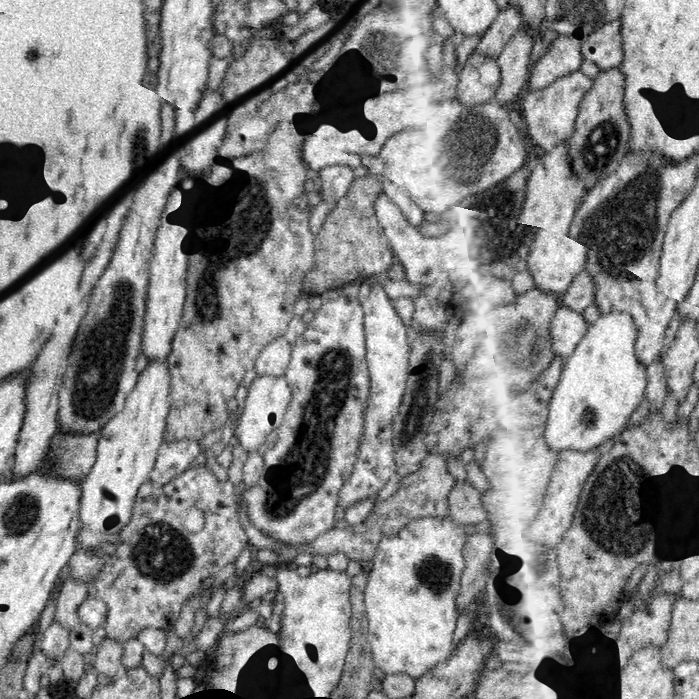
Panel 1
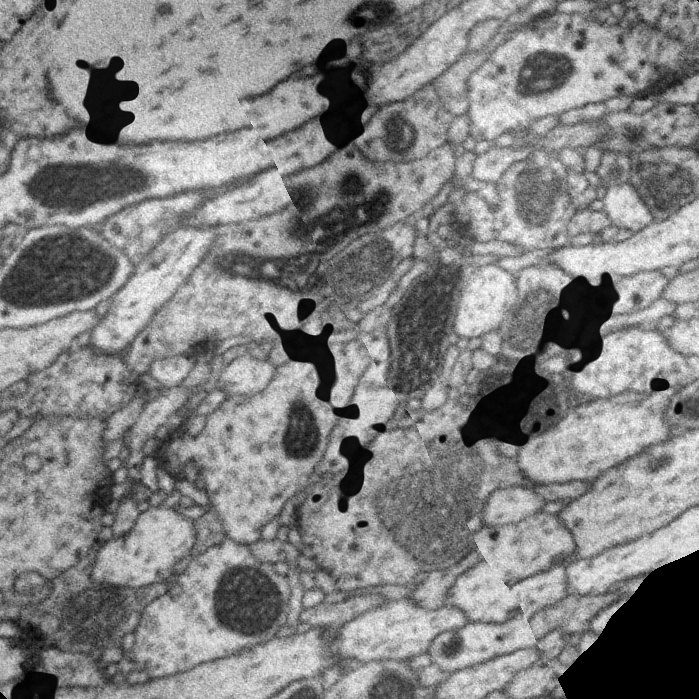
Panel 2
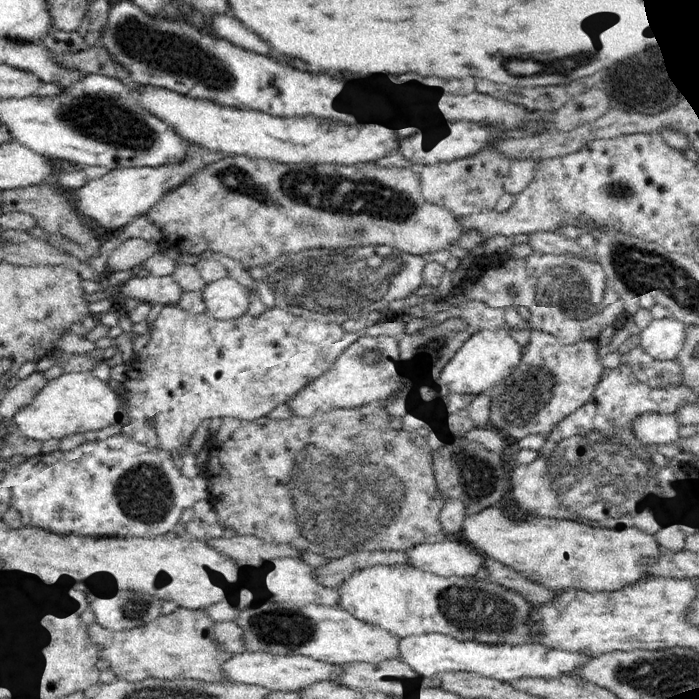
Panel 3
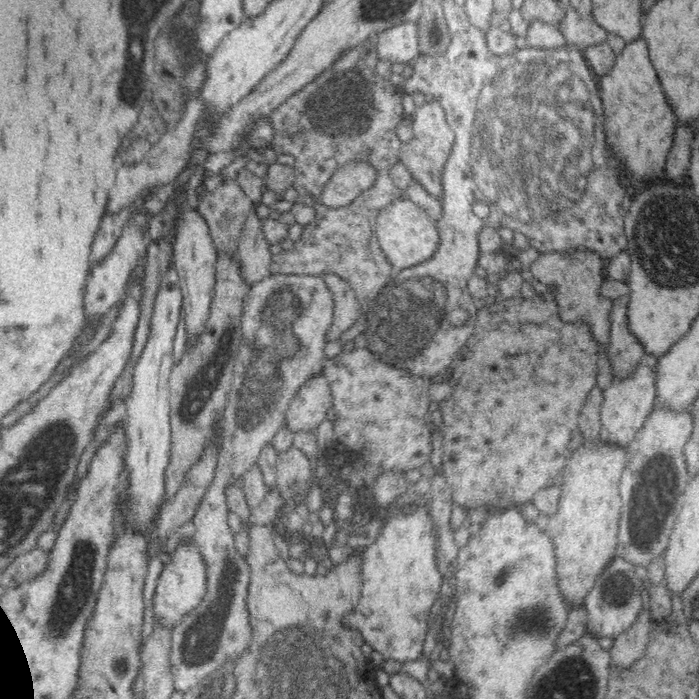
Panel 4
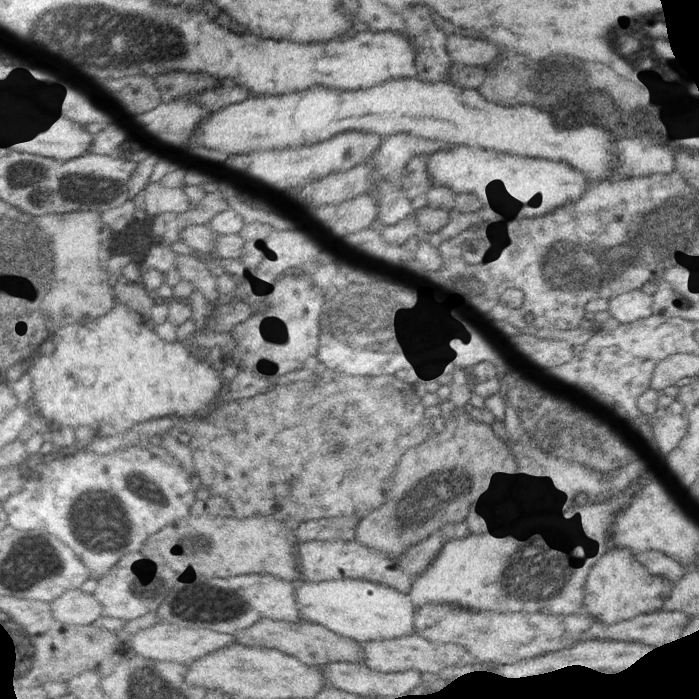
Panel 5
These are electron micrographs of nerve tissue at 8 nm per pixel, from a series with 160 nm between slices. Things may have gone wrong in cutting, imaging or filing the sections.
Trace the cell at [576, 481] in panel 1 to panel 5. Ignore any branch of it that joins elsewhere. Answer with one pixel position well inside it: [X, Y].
[322, 562]

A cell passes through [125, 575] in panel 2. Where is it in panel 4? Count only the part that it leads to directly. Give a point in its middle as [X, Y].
[400, 583]

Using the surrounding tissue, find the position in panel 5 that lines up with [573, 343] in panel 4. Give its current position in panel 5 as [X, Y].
[391, 483]

